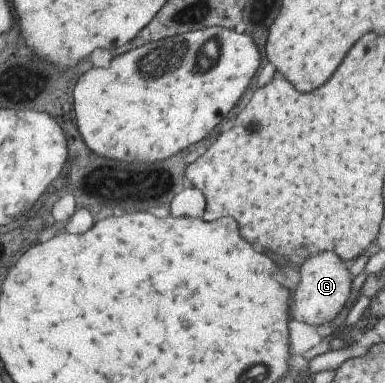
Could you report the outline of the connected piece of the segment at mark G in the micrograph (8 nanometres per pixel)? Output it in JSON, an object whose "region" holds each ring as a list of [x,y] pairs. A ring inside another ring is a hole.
{"region":[[[321,252],[315,256],[307,256],[305,260],[299,260],[299,262],[301,262],[298,272],[299,282],[295,290],[289,290],[288,320],[306,322],[311,326],[319,326],[333,320],[343,308],[343,304],[348,301],[351,282],[353,282],[345,261],[332,252]]]}

